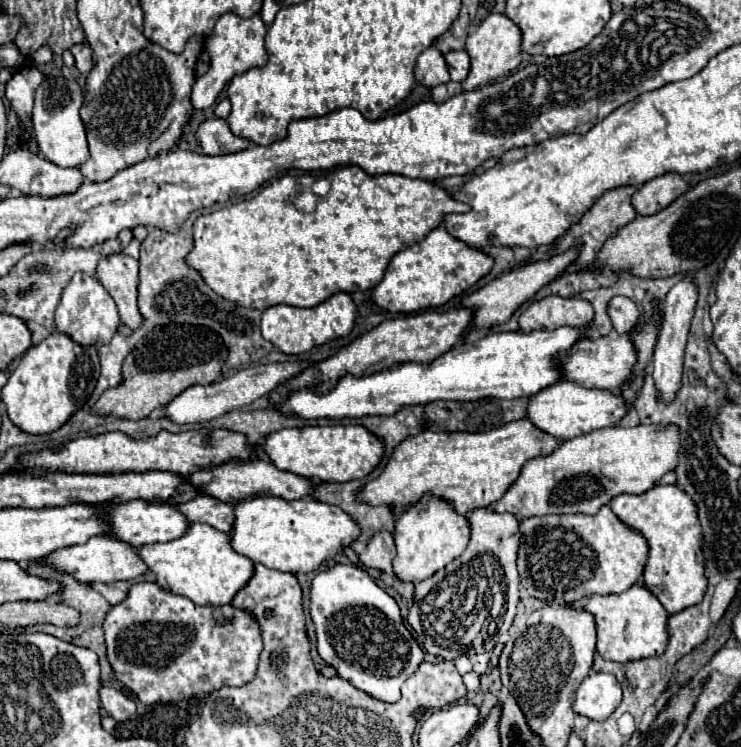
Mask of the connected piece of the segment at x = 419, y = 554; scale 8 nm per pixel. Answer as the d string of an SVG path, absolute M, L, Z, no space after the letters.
M426 494L418 504L410 506L398 520L394 530L396 558L392 560L394 574L402 582L420 582L434 576L438 570L456 560L468 546L470 526L468 520L452 508L450 502L444 502L432 494Z

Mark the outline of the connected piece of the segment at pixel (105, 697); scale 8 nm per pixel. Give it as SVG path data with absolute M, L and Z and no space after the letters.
M112 686L100 688L100 702L102 702L102 708L117 722L128 720L136 712L134 702Z

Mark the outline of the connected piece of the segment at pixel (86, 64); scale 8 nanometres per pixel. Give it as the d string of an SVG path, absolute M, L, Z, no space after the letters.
M82 42L82 44L76 44L70 48L70 52L74 54L76 58L76 68L82 76L88 76L90 70L94 68L94 52L90 48L88 42Z

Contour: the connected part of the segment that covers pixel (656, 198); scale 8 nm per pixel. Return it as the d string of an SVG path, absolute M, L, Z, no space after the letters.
M666 172L644 182L644 186L640 186L632 196L632 204L638 214L650 216L660 212L664 206L672 204L680 194L688 192L688 188L690 184L684 180L682 174Z

